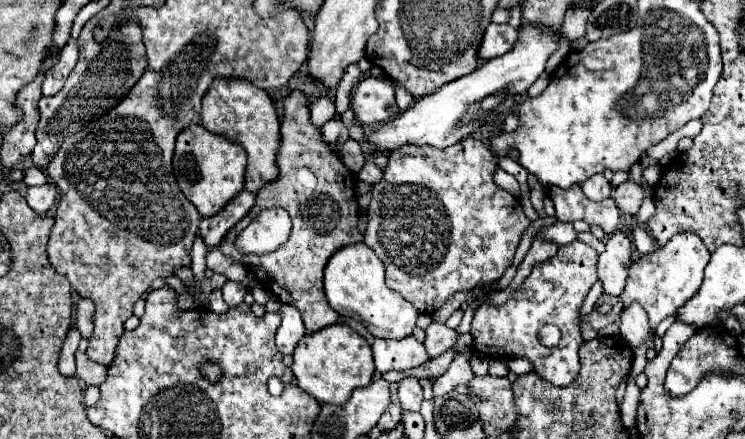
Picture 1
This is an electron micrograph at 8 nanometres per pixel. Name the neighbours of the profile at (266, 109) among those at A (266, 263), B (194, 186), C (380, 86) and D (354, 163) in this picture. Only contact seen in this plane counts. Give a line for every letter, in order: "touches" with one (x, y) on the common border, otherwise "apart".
A: touches (276, 156)
B: touches (235, 143)
C: apart
D: apart

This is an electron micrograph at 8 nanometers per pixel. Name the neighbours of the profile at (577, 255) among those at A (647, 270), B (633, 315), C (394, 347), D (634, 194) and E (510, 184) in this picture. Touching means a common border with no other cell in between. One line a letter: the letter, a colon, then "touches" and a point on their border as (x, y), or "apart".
A: apart
B: apart
C: apart
D: apart
E: apart

